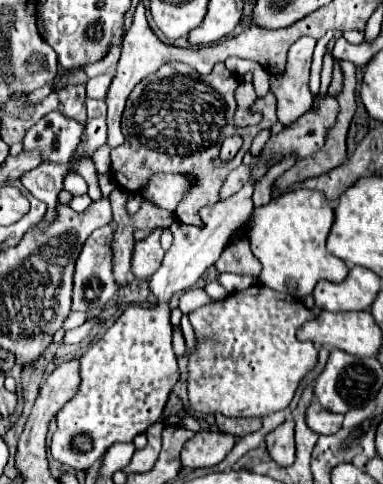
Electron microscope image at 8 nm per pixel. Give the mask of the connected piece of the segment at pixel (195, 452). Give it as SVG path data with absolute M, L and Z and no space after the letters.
M197 432L181 450L181 464L187 468L211 468L233 448L235 438L223 432Z

